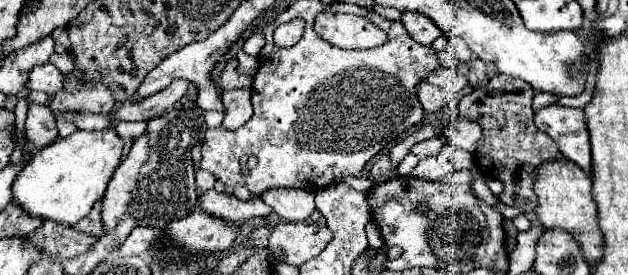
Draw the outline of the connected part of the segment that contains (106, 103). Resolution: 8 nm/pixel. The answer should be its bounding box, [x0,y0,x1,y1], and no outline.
[49,83,115,115]

